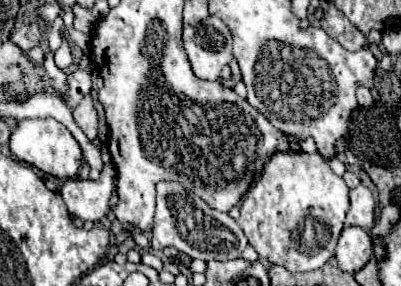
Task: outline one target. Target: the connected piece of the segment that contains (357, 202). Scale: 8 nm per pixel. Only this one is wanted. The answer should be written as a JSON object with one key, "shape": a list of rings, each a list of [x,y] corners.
{"shape":[[[363,184],[351,190],[351,210],[347,212],[345,226],[359,226],[365,232],[371,232],[375,226],[373,222],[373,210],[375,210],[375,200],[371,196],[371,190]]]}

